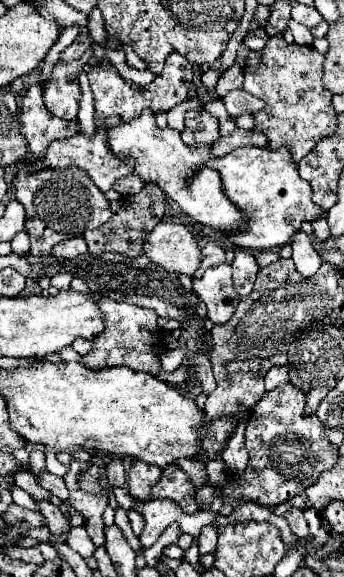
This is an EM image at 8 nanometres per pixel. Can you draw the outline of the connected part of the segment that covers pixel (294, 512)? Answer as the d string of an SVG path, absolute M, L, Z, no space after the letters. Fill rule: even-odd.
M291 507L285 515L283 515L291 527L291 531L299 537L299 539L305 539L309 535L309 529L307 529L307 521L303 517L303 511L299 507Z

